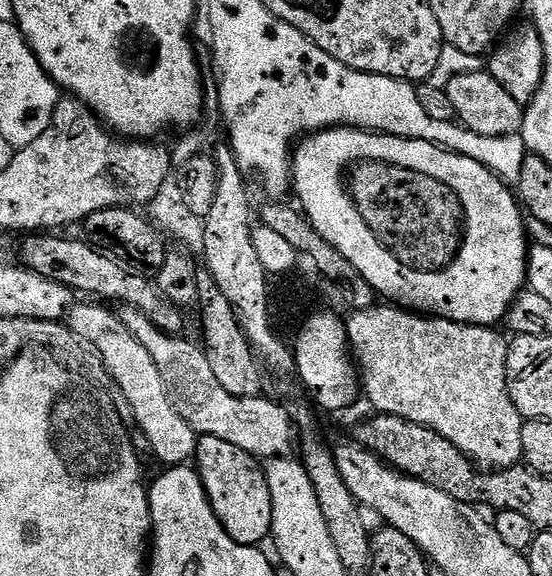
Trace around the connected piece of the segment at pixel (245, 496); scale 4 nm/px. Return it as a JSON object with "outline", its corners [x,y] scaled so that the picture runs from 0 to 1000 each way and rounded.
{"outline":[[[366,755],[355,764],[351,811],[362,819],[373,863],[413,931],[447,950],[476,944],[476,936],[493,927],[493,872],[473,799],[431,780],[431,773],[417,773],[417,766],[402,766],[402,759]]]}

